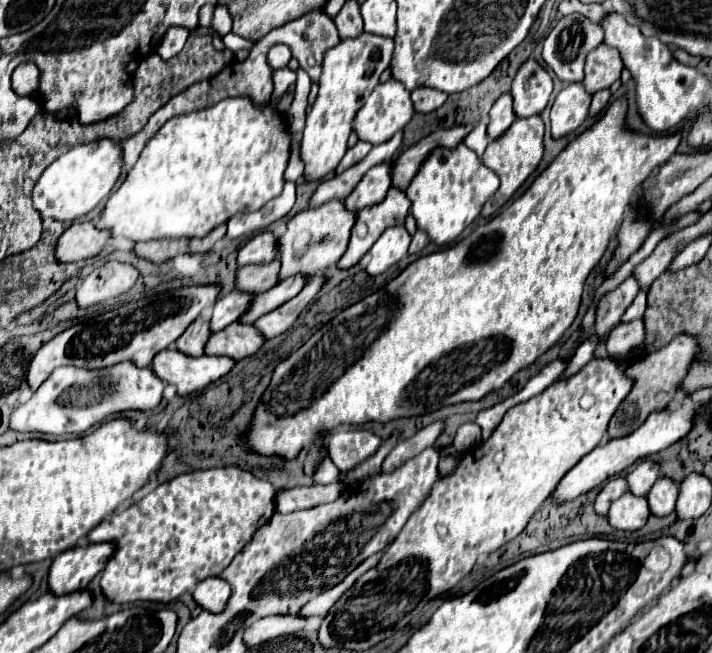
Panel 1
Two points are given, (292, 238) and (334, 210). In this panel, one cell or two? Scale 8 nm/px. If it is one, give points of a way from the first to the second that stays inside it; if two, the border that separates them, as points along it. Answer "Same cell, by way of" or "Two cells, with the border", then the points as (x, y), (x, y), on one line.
Same cell, by way of (302, 224)

